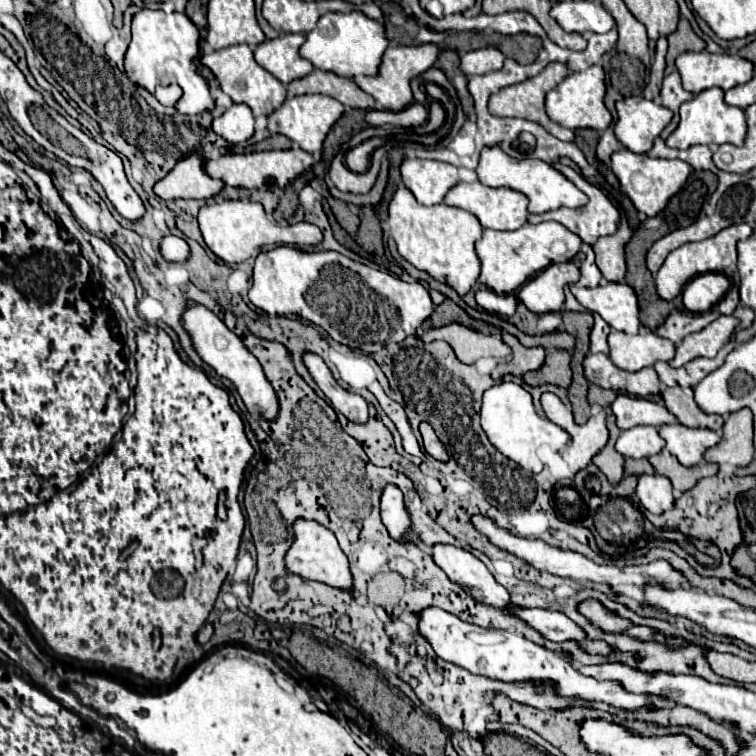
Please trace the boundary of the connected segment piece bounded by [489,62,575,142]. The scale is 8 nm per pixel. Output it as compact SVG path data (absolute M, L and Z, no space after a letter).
M553 62L553 64L547 66L541 74L537 74L535 78L529 78L529 80L525 80L525 82L519 82L519 84L513 84L513 86L507 86L507 88L495 92L495 94L489 98L489 112L491 112L493 116L513 116L513 118L533 120L533 122L541 124L541 126L543 126L549 134L553 134L555 138L565 140L565 142L573 142L573 140L575 140L573 130L559 126L559 124L553 122L553 120L547 116L547 112L545 112L545 94L547 94L547 90L555 88L567 74L569 74L567 66L563 66L561 62Z

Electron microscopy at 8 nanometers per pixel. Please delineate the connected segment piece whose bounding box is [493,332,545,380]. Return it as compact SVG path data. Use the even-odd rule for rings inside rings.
M503 332L503 342L511 346L513 350L513 358L501 366L497 366L497 370L493 372L493 378L499 380L505 374L513 374L513 376L523 376L525 372L531 370L539 370L545 362L545 350L543 348L525 348L515 336Z

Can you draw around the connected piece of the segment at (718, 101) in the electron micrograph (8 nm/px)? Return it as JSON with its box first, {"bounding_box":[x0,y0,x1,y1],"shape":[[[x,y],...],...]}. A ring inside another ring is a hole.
{"bounding_box":[667,88,747,150],"shape":[[[709,88],[697,94],[691,102],[685,102],[681,106],[681,122],[677,130],[667,138],[667,146],[685,150],[693,144],[735,144],[743,146],[745,134],[747,134],[747,124],[745,124],[745,114],[741,108],[729,106],[723,100],[723,90],[721,88]]]}

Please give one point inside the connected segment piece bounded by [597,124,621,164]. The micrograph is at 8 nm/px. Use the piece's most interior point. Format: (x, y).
(608, 144)

